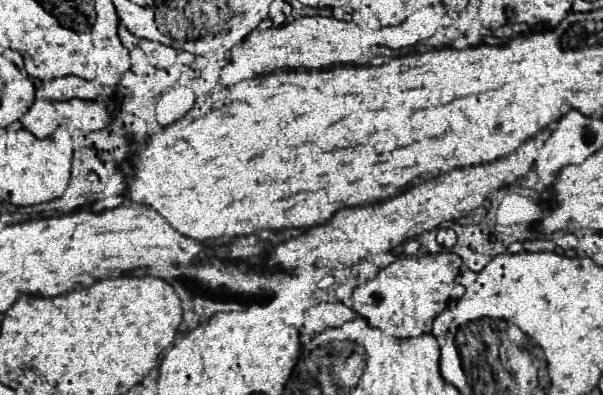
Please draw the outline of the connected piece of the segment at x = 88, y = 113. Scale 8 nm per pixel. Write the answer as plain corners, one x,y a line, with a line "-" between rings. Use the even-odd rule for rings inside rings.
36,99
34,105
26,111
24,119
22,119
22,127
26,131
30,131
34,137
38,139
46,139
54,133
56,127
66,127
66,129
78,129
84,133
94,133
94,131
102,131
110,121
112,121
112,113
114,113
116,103
108,101
108,99
98,99
98,101
82,101
82,99
72,99
72,101
50,101
50,99

